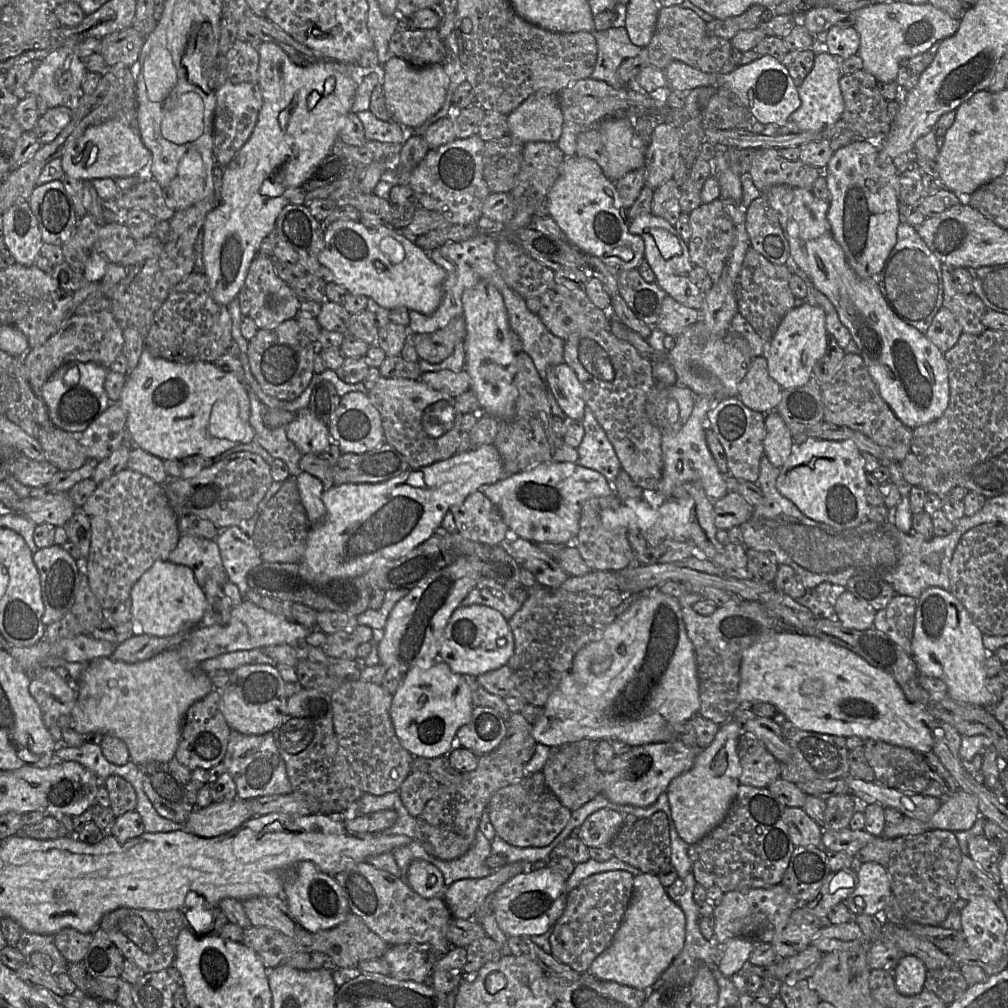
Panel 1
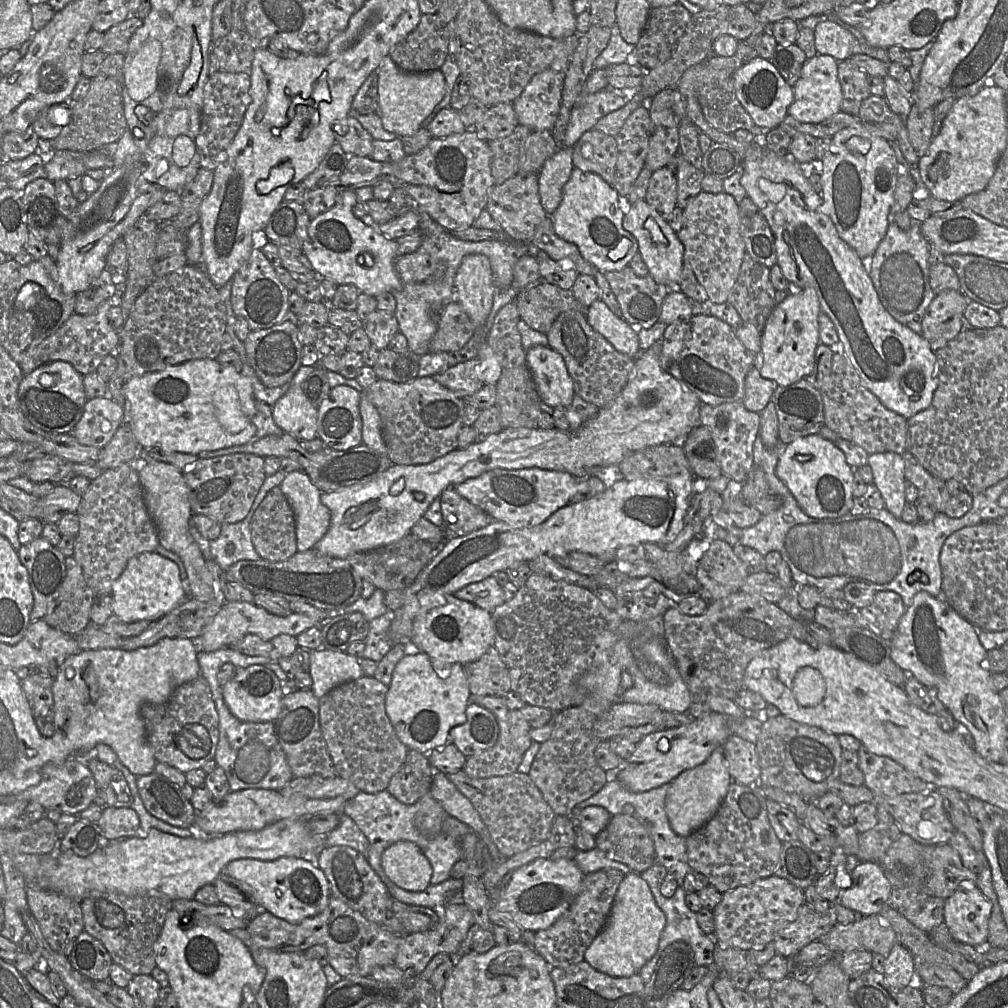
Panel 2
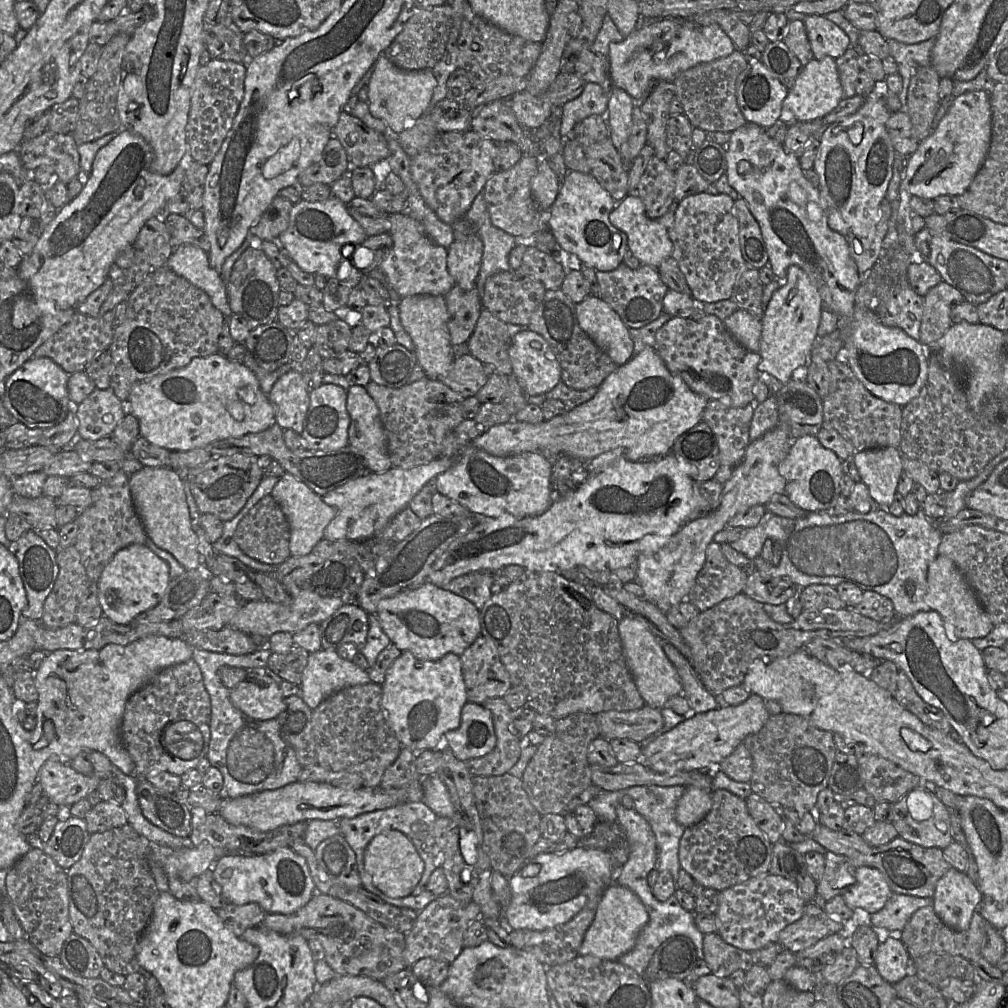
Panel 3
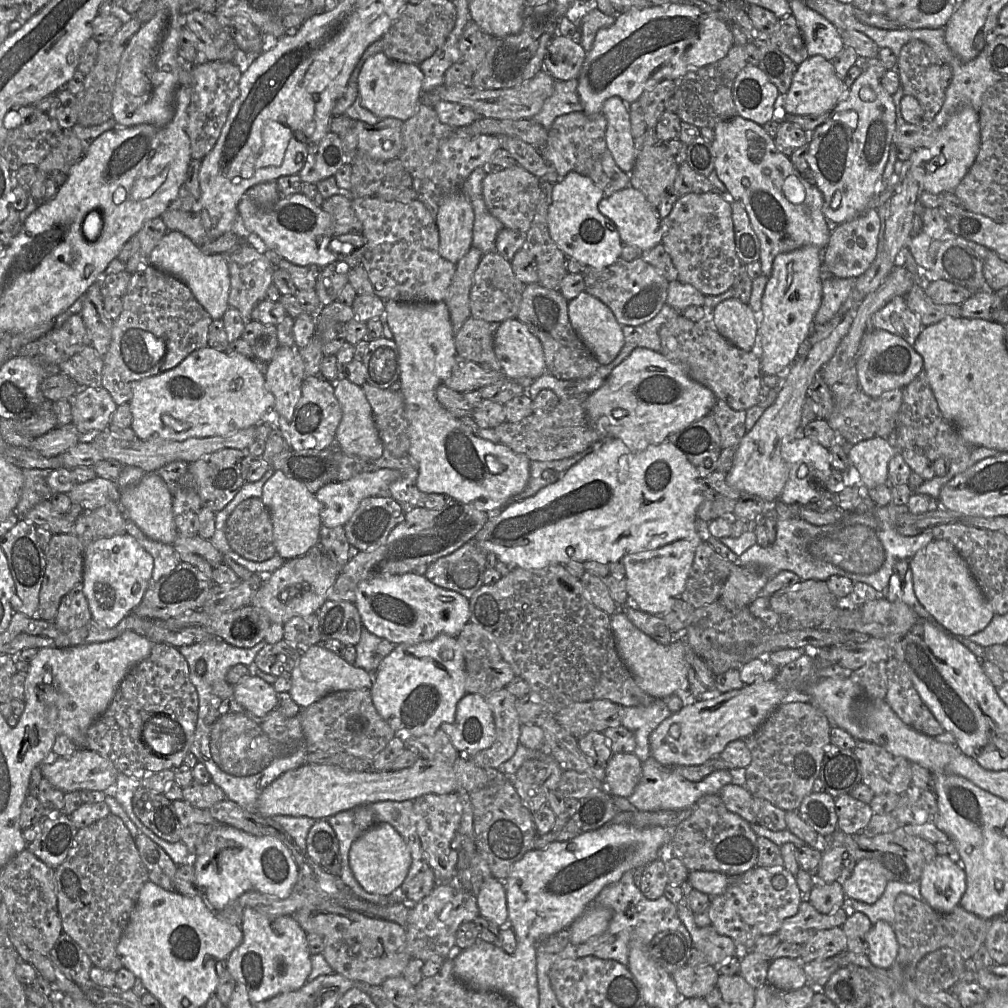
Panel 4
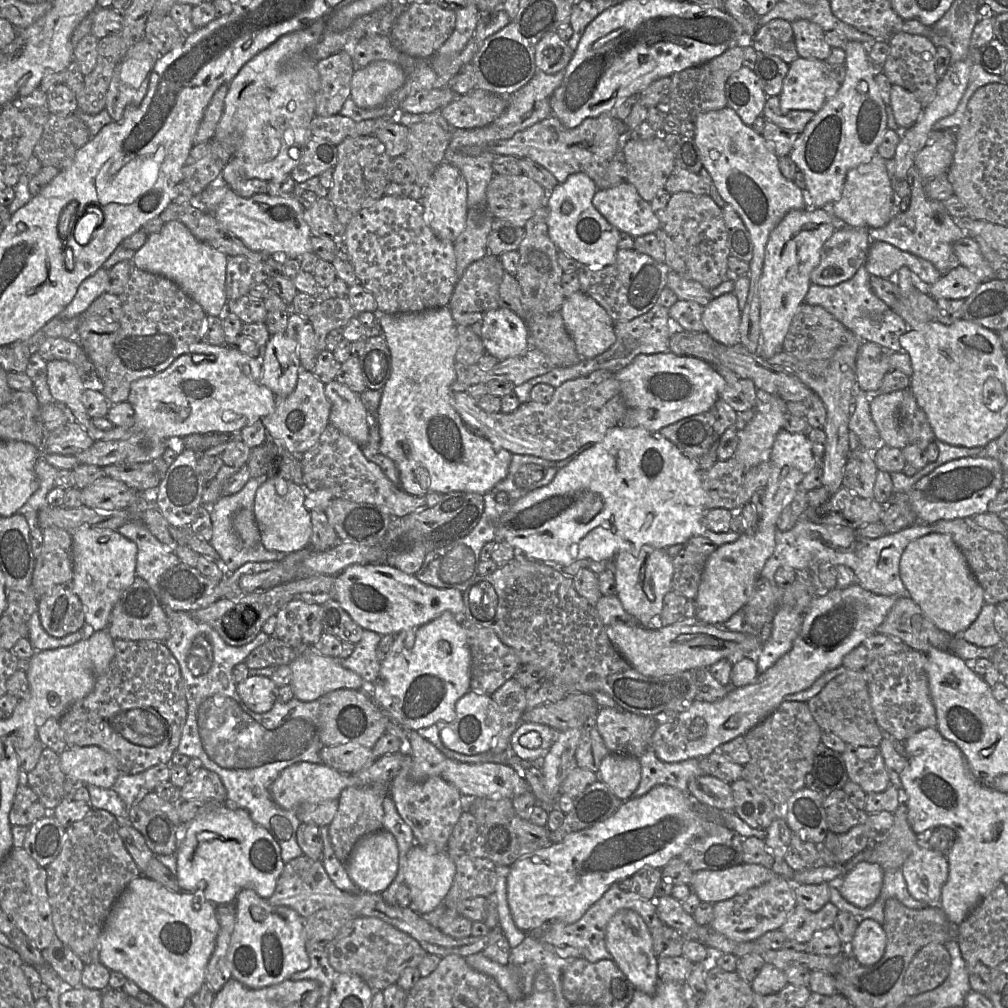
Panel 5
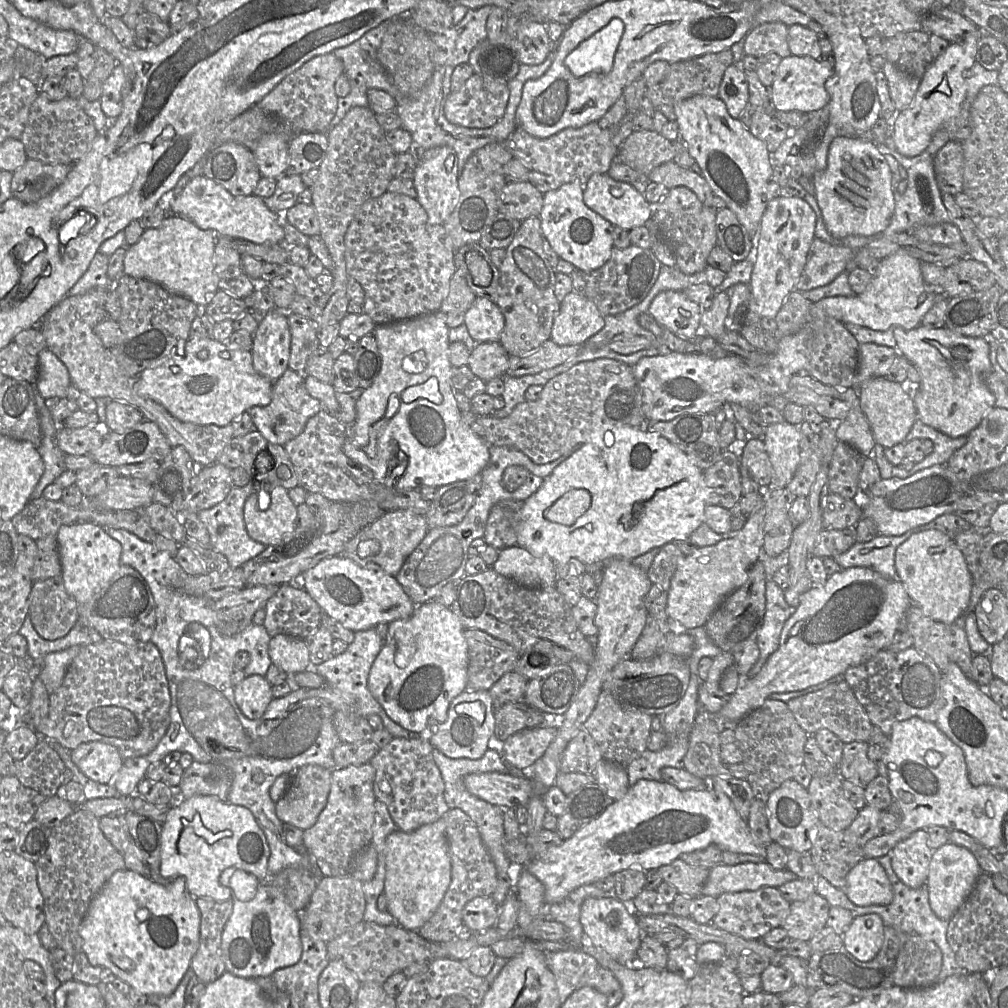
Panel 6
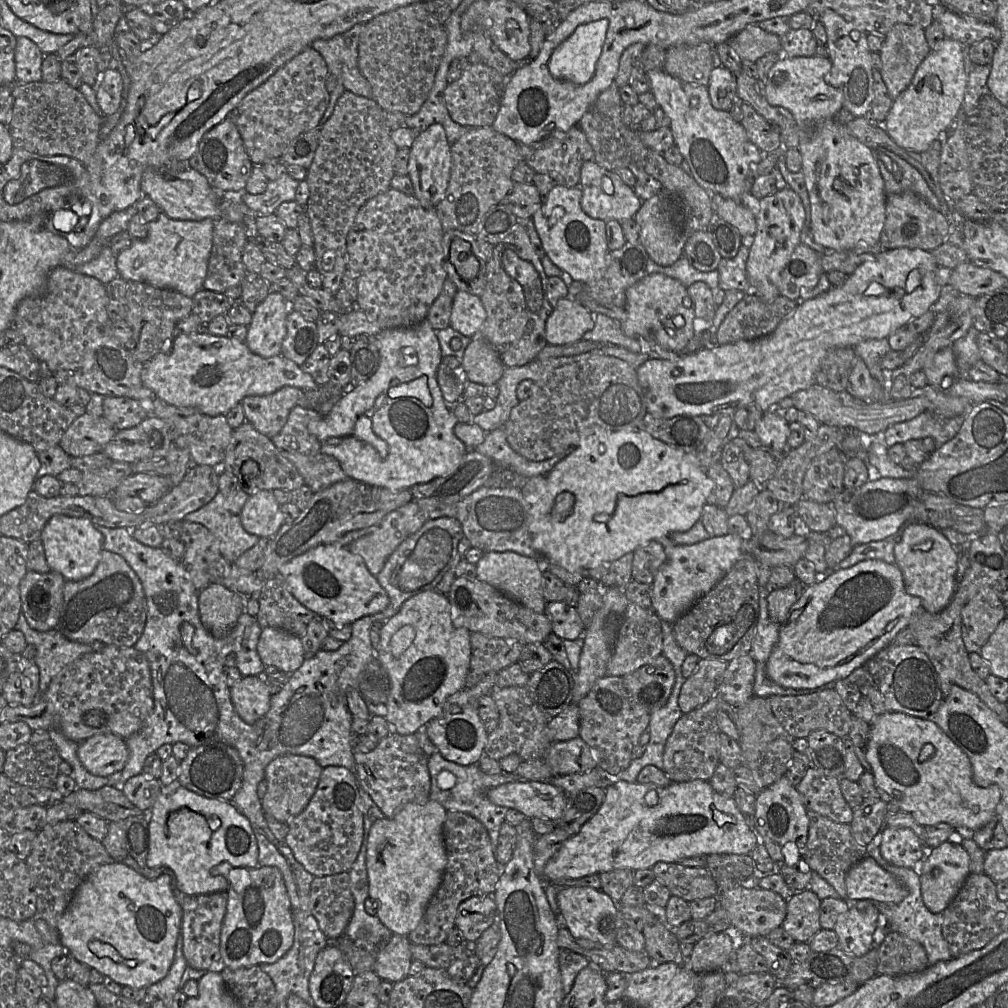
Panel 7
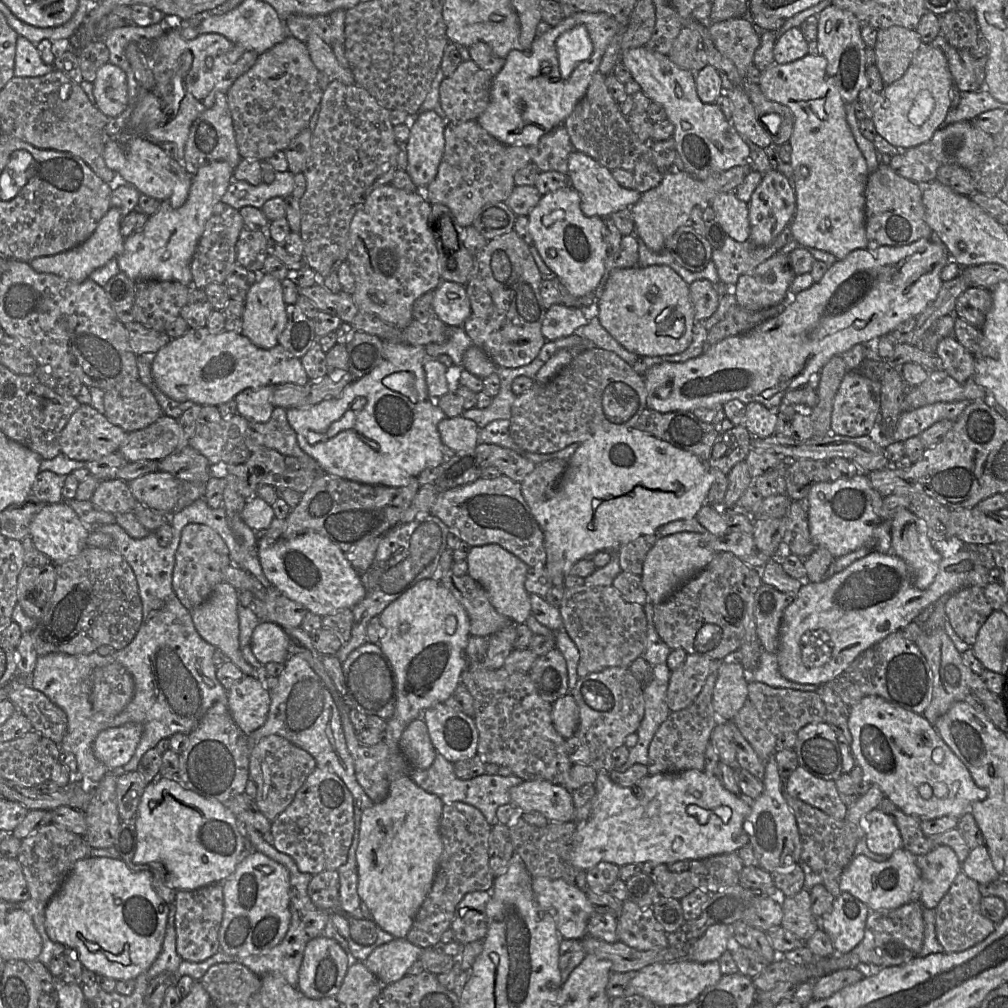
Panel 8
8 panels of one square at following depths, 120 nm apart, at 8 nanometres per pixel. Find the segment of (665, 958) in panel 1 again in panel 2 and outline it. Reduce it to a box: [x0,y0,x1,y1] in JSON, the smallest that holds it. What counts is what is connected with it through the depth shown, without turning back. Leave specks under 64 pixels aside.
[584,873,666,977]

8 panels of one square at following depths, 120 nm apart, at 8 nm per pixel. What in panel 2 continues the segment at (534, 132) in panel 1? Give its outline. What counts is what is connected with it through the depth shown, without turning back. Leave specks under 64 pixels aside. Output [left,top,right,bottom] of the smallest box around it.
[513,69,564,131]

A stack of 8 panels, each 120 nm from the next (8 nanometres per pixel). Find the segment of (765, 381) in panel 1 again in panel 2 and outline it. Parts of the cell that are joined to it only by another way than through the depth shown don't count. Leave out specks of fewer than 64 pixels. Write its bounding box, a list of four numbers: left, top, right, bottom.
[741,366,777,413]

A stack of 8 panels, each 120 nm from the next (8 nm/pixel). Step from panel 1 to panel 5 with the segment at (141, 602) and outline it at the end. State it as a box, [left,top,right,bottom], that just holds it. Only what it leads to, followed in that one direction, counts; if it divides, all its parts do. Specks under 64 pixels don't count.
[72,528,137,632]

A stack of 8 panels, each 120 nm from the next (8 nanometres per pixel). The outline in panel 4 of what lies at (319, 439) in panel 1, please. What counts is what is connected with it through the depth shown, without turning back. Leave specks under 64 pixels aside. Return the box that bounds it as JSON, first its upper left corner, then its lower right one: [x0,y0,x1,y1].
[266,346,304,419]

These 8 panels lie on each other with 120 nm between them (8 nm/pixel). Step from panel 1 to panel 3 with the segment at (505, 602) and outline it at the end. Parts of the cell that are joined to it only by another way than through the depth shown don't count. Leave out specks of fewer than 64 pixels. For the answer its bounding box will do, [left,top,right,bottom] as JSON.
[441,571,494,610]

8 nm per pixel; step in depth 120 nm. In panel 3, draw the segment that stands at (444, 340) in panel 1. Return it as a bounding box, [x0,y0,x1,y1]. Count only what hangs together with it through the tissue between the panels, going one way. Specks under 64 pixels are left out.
[445,285,482,346]

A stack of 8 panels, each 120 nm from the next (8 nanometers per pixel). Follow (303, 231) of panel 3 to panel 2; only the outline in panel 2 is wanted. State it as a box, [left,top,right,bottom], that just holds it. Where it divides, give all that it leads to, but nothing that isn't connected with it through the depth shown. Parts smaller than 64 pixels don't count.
[302,191,403,297]

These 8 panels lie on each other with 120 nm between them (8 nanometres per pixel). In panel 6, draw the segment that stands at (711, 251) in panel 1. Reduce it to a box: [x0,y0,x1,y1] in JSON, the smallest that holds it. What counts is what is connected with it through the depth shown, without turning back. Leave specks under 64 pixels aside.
[651,186,718,274]

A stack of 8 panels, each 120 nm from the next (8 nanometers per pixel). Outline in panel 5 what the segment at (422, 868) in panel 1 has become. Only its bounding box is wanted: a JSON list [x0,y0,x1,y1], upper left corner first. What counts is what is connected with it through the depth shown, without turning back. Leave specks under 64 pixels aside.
[346,829,399,894]

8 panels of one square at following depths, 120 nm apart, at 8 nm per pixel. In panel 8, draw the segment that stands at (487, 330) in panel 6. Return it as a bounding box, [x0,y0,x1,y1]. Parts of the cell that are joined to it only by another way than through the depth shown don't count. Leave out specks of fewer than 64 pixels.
[433,281,471,327]

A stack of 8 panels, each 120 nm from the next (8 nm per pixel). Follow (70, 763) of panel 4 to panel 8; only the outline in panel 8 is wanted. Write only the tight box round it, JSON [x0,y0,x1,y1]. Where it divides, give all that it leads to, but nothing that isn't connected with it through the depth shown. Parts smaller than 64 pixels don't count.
[93,722,143,769]

